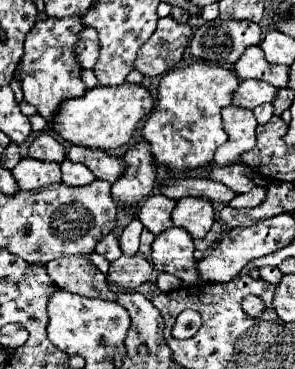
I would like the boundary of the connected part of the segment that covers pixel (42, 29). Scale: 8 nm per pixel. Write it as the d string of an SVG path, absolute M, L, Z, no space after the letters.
M72 16L68 20L46 18L42 22L36 22L26 36L24 56L20 60L16 74L20 76L20 82L22 82L24 100L36 106L38 114L44 116L48 124L58 114L58 108L62 102L84 96L86 92L86 86L80 80L80 64L76 64L76 56L72 56L72 44L76 44L76 36L80 28L84 28L84 22L80 20L80 16Z

